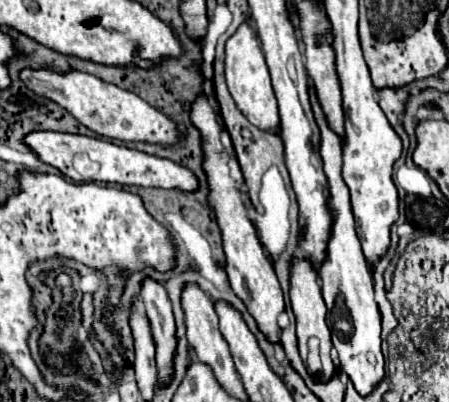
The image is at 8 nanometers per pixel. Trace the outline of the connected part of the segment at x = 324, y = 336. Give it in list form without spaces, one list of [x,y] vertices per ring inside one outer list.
[[[303,258],[293,260],[293,272],[291,272],[291,306],[293,314],[297,318],[297,338],[299,338],[299,354],[307,368],[307,372],[313,376],[315,382],[329,382],[335,376],[335,366],[331,360],[331,330],[327,326],[327,308],[321,296],[321,284],[317,278],[315,268],[307,264]]]

